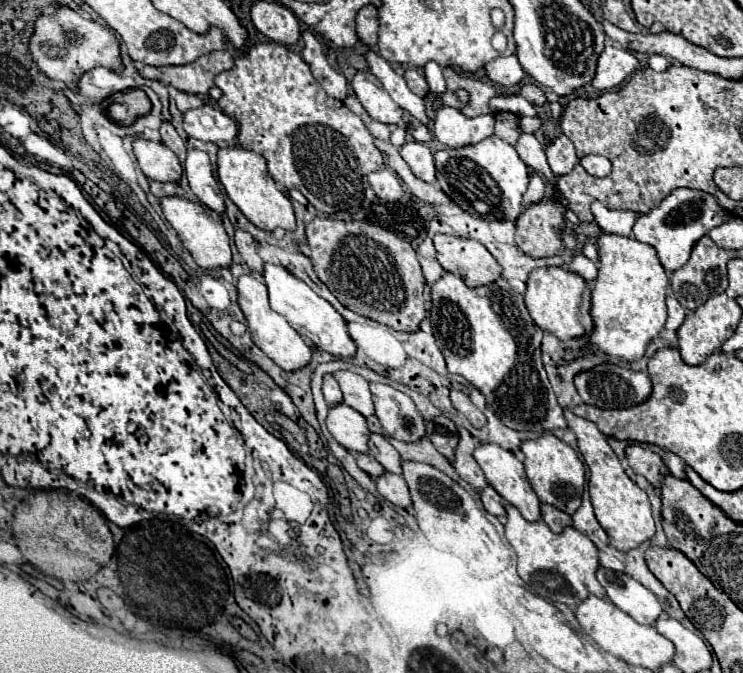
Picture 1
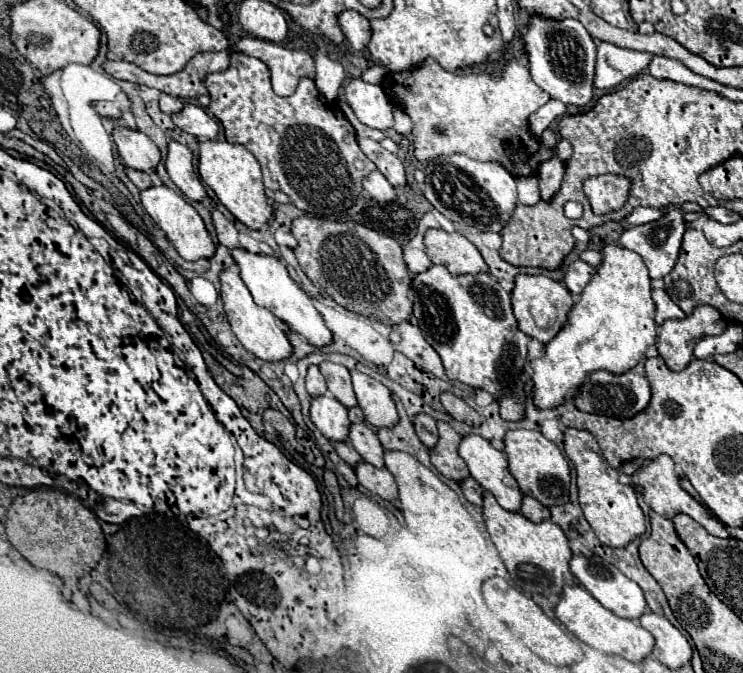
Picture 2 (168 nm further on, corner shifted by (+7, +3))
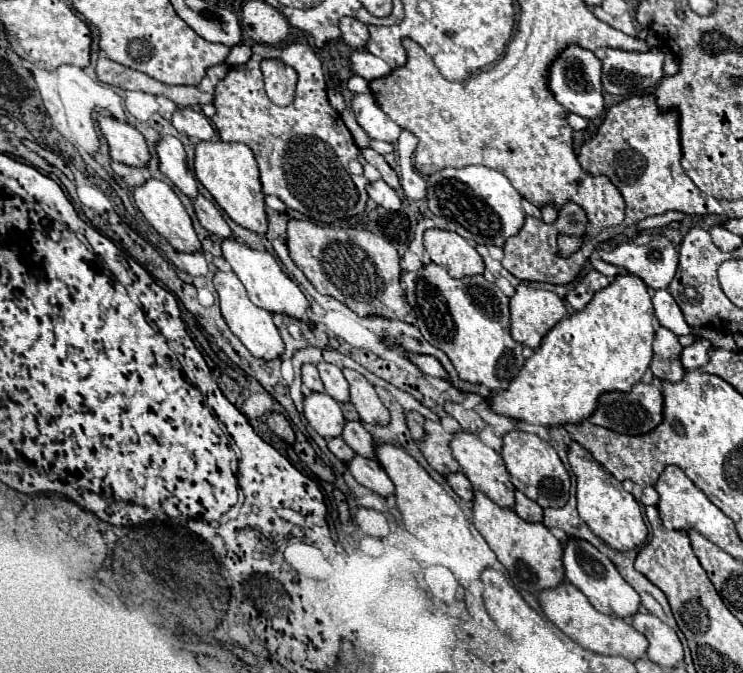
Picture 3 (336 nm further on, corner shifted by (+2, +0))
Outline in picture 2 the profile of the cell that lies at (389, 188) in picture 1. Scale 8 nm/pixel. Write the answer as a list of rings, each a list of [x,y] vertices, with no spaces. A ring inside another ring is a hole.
[[[378,169],[372,171],[368,177],[364,177],[362,185],[372,195],[372,199],[376,199],[380,203],[388,203],[388,201],[394,201],[396,199],[394,187],[388,183],[388,179]]]

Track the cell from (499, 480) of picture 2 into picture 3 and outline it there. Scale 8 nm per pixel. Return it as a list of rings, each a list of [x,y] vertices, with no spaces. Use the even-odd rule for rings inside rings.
[[[465,430],[455,432],[449,446],[453,450],[455,460],[463,468],[463,474],[469,478],[469,482],[473,484],[475,490],[481,490],[487,498],[491,498],[501,508],[513,508],[513,504],[515,504],[515,488],[513,488],[513,484],[509,480],[509,472],[505,470],[501,454],[497,454],[493,448],[485,446],[479,440],[477,434],[471,434],[471,432],[465,432]]]

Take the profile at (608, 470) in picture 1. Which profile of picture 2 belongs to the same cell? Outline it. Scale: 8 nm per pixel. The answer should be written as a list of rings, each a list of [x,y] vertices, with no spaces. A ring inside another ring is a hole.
[[[568,427],[564,431],[564,451],[576,467],[576,475],[578,475],[576,481],[578,481],[578,493],[580,493],[580,505],[584,517],[594,529],[600,543],[608,547],[624,547],[632,539],[640,537],[646,529],[646,519],[638,505],[636,489],[632,485],[618,483],[618,471],[612,469],[608,461],[598,453],[600,447],[592,437],[592,433]]]

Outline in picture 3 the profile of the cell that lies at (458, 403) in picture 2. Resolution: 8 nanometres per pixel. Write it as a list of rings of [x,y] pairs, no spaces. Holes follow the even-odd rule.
[[[447,402],[445,404],[445,412],[451,414],[463,430],[467,432],[473,432],[473,434],[479,434],[487,424],[483,422],[483,418],[475,412],[475,410],[465,410],[461,404],[455,404],[455,402]]]

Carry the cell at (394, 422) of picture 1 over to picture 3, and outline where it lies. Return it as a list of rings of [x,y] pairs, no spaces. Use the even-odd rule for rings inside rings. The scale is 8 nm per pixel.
[[[343,370],[343,376],[351,386],[351,404],[357,408],[359,418],[367,424],[385,426],[389,422],[389,410],[379,400],[375,388],[355,370]]]

